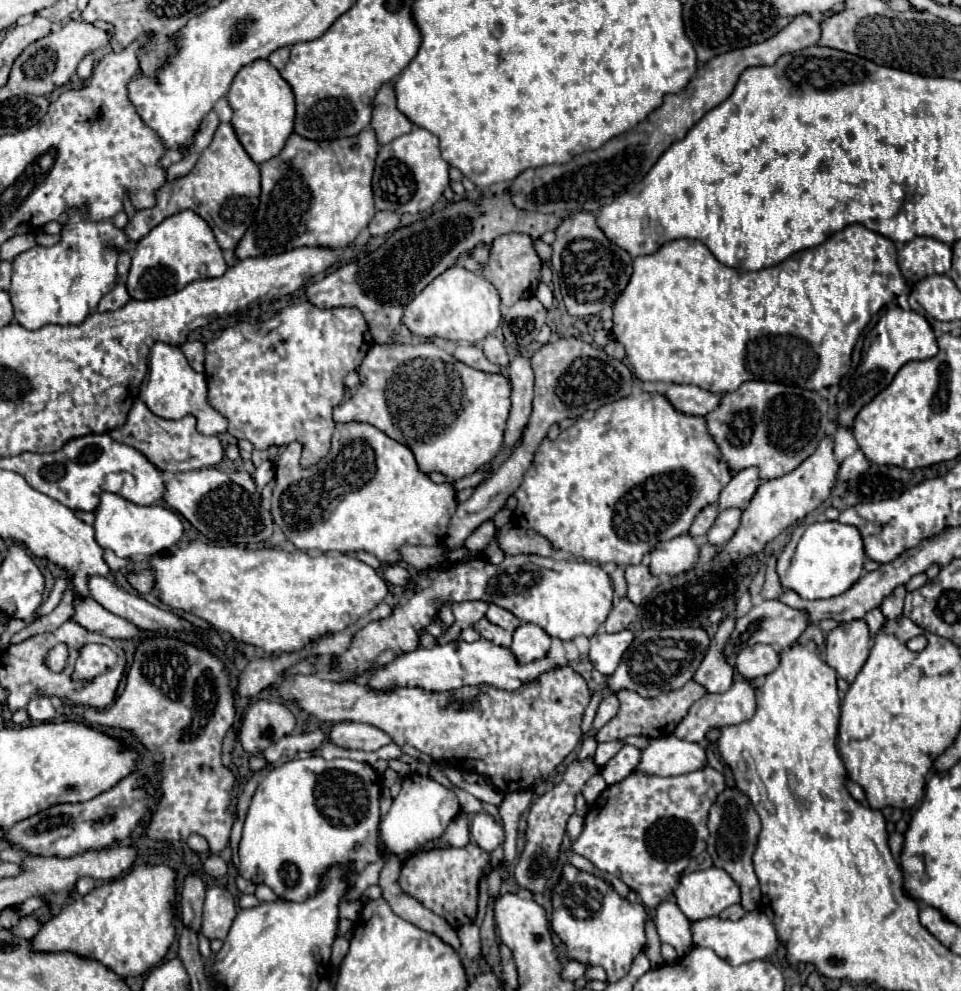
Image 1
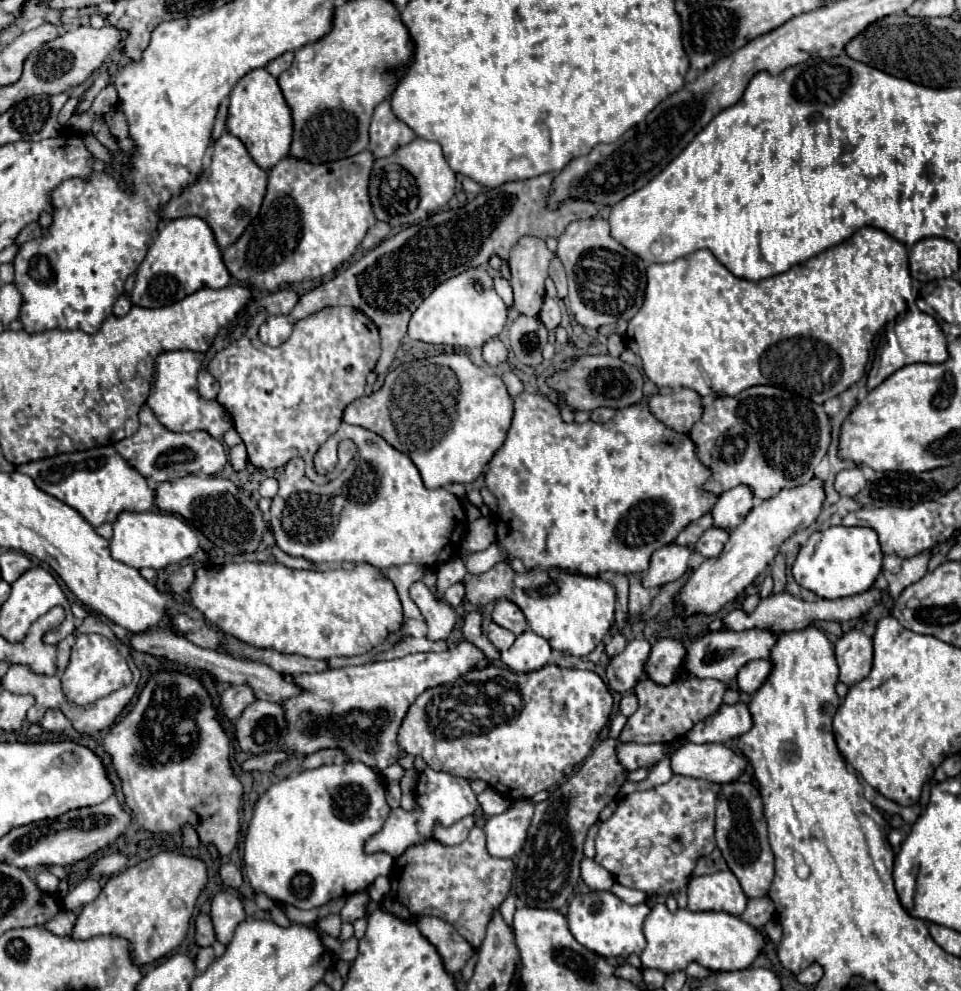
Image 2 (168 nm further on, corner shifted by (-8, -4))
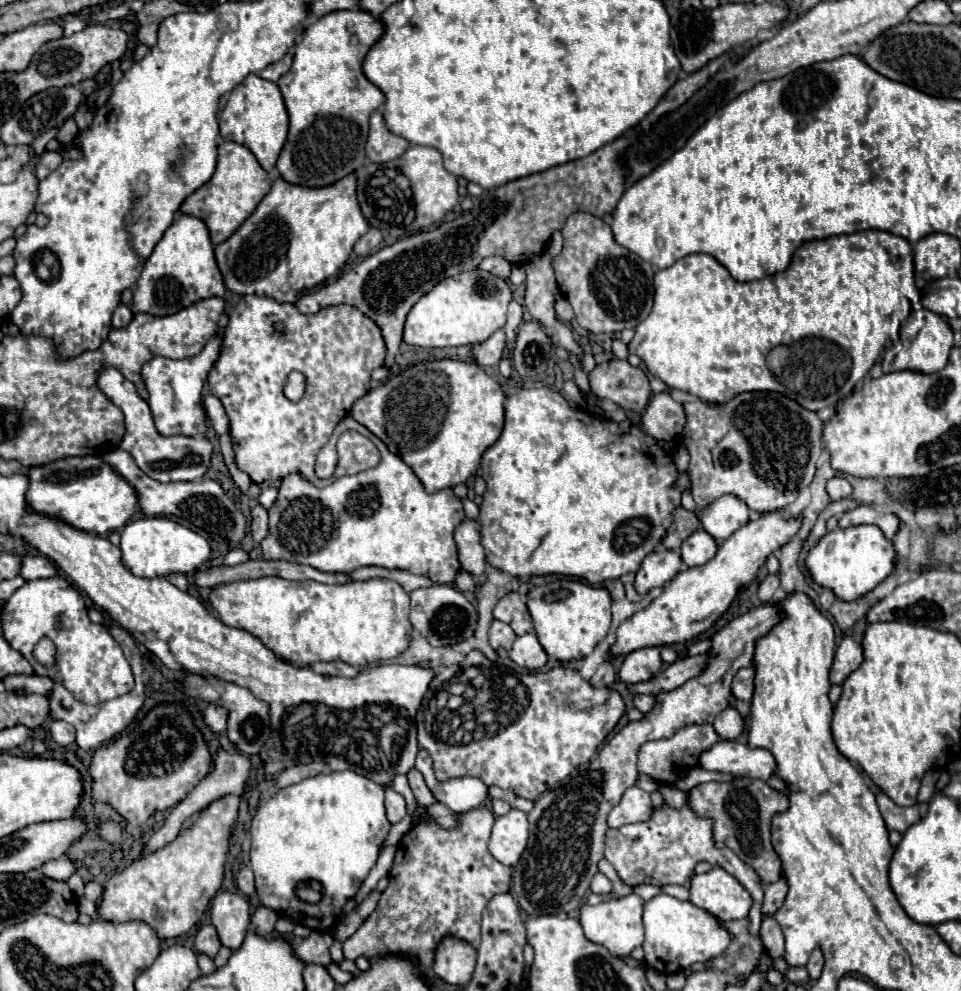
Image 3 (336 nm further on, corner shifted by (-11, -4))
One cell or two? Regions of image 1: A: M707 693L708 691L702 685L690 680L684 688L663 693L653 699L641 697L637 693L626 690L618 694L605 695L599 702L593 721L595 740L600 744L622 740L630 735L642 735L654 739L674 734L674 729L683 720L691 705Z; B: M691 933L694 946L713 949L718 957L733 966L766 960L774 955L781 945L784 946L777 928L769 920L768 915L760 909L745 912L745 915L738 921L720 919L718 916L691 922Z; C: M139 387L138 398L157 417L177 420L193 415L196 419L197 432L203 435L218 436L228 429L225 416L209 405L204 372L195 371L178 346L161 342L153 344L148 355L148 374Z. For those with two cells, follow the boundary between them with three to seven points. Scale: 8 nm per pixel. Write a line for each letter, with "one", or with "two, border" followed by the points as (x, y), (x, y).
A: two, border (616, 694), (619, 703), (616, 713), (604, 725), (593, 731)
B: one
C: one

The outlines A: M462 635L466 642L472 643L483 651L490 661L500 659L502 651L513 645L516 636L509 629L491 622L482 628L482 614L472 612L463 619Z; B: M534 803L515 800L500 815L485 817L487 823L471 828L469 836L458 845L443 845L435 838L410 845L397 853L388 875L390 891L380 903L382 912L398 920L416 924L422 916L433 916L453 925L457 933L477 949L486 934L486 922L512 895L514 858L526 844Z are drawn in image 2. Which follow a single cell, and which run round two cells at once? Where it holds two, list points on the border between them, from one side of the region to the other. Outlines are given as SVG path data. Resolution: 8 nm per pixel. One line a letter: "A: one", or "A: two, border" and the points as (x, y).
A: two, border (484, 628), (482, 630), (483, 634), (500, 652)
B: two, border (482, 824), (486, 850), (492, 856), (513, 860)

